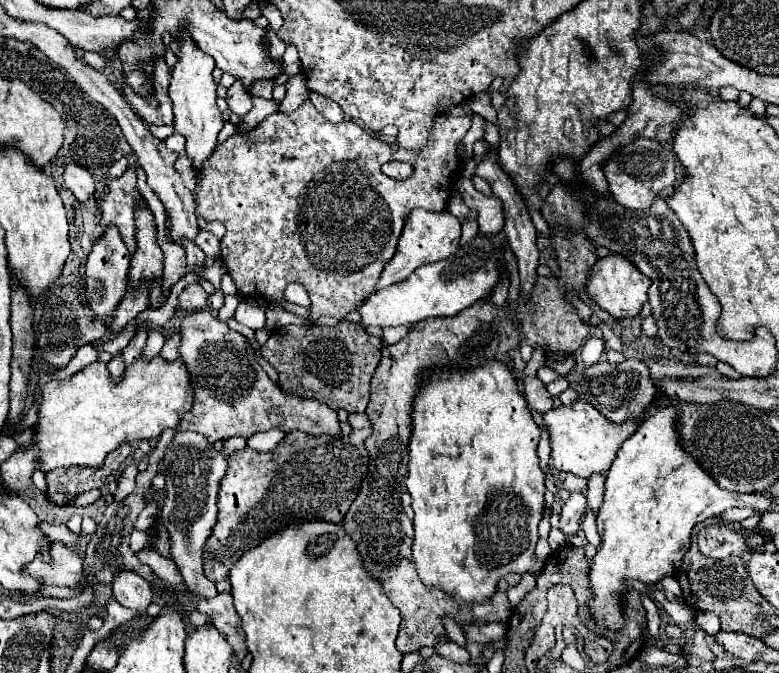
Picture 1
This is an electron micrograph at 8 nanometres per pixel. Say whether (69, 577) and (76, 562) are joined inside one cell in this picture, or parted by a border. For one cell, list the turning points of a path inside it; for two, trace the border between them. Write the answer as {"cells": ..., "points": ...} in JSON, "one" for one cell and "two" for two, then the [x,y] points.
{"cells":"one","points":[[64,574]]}

